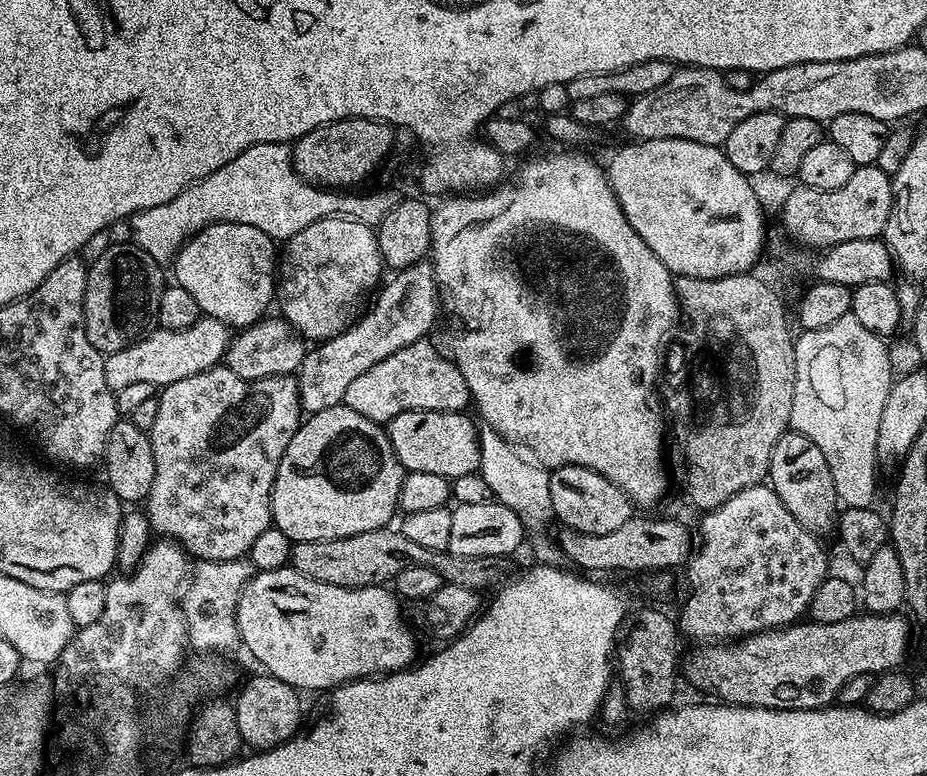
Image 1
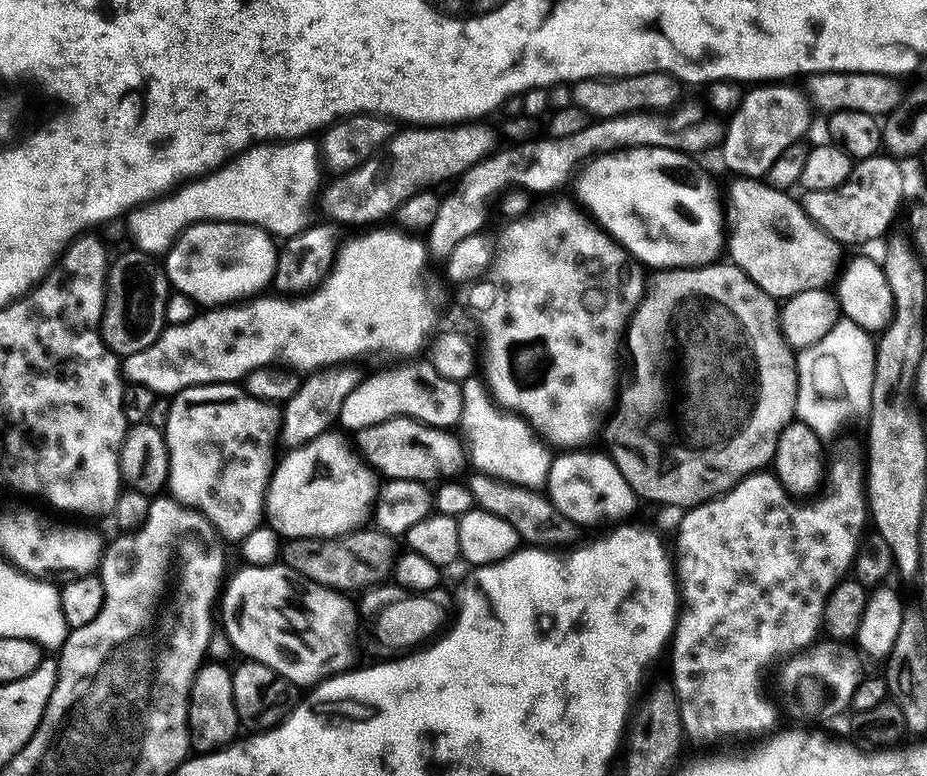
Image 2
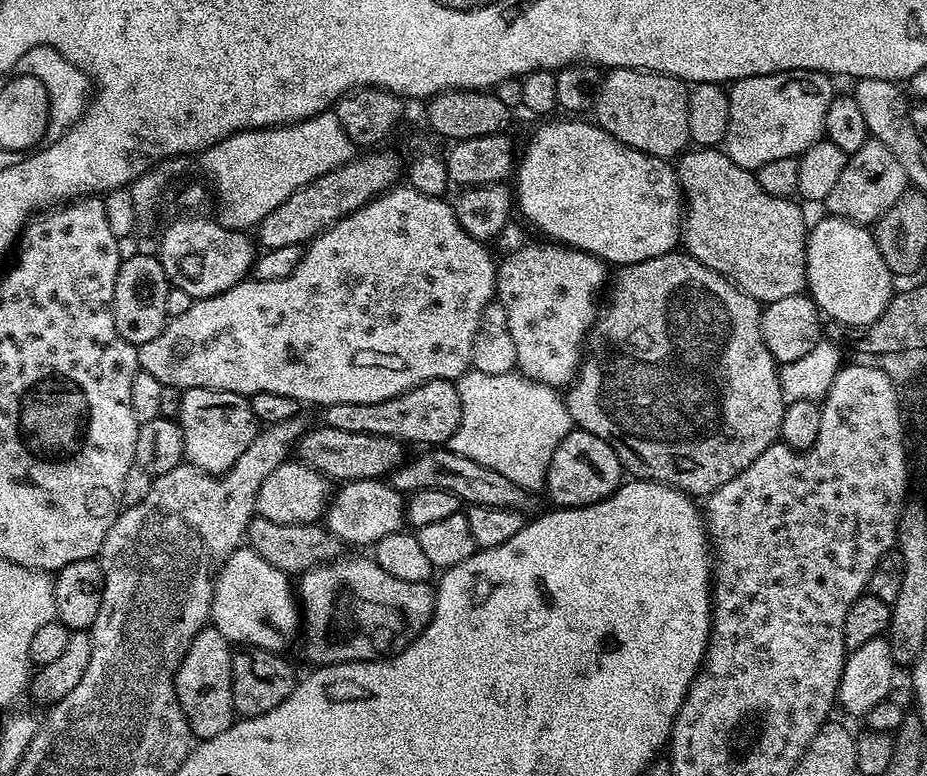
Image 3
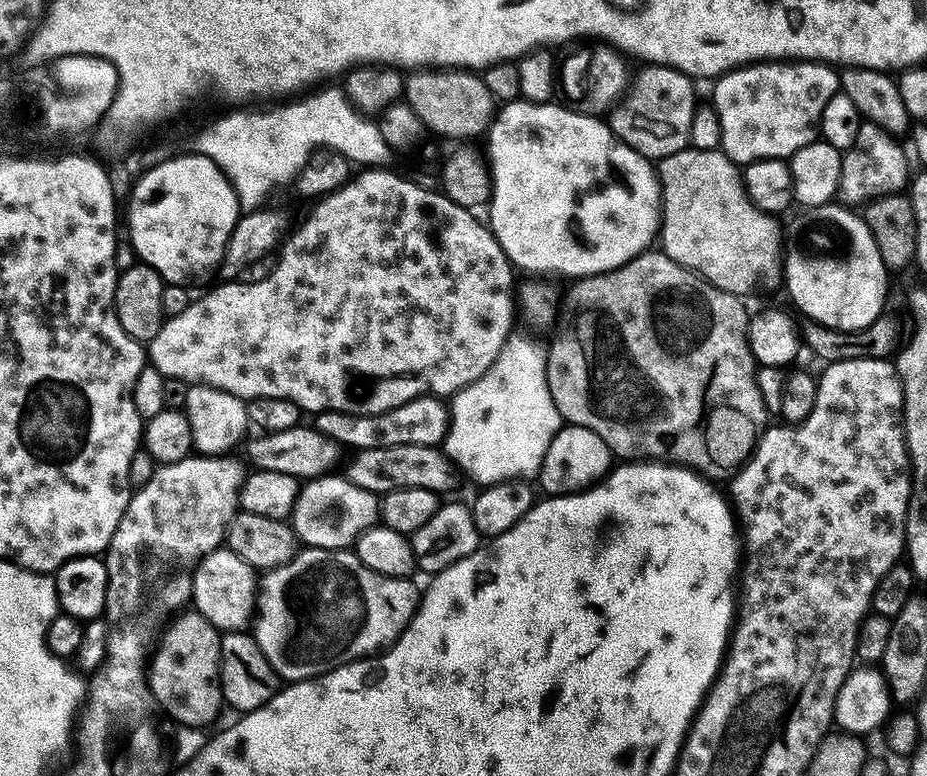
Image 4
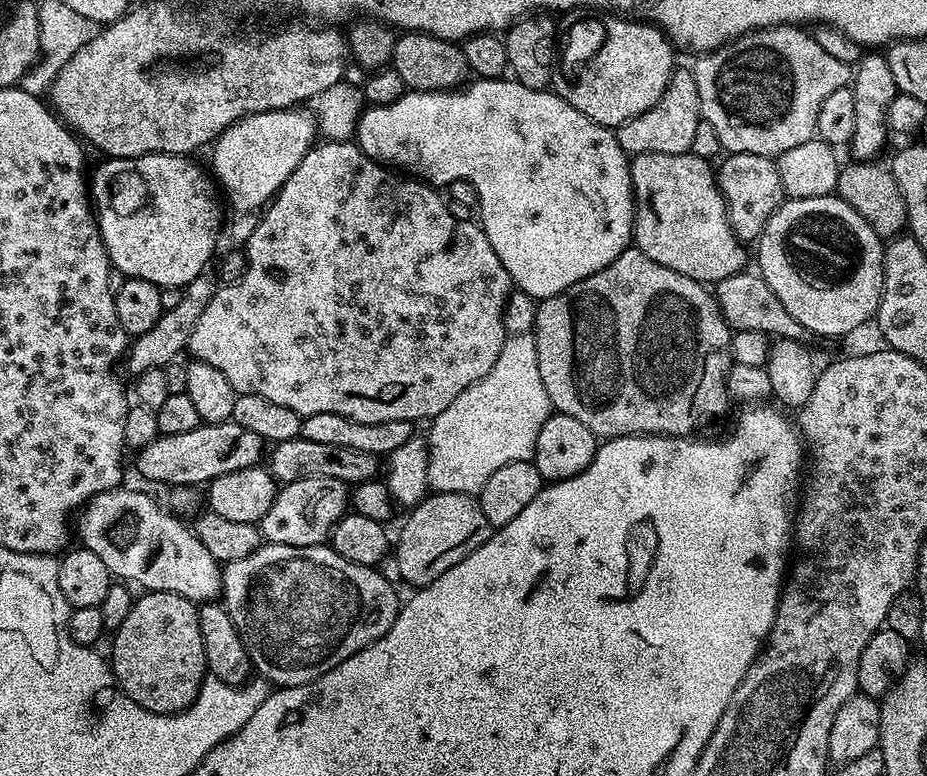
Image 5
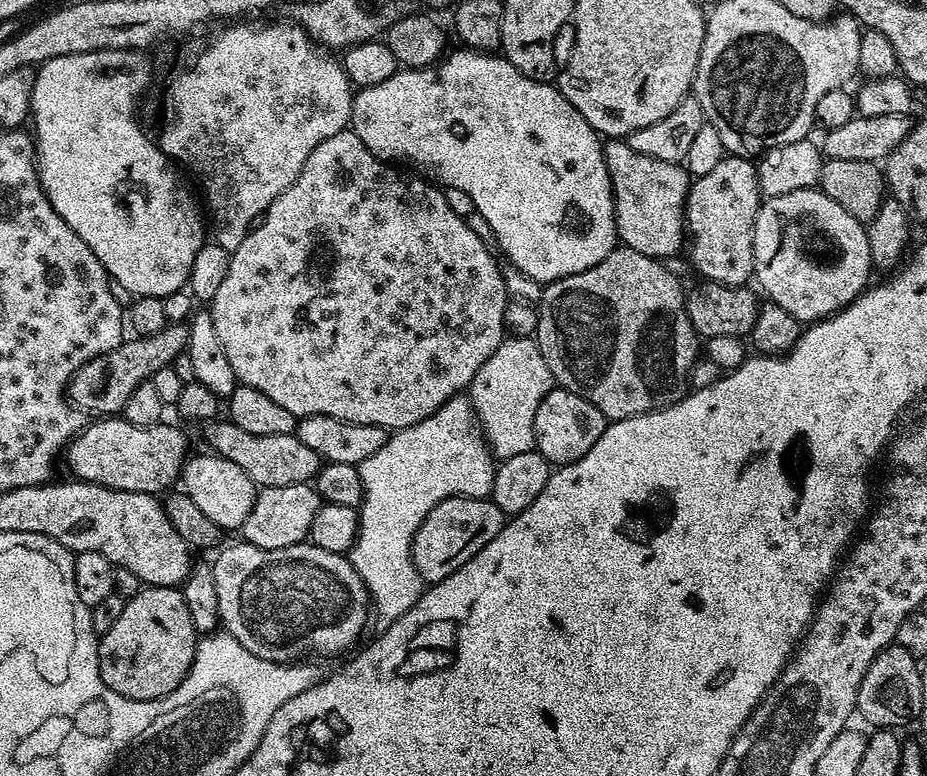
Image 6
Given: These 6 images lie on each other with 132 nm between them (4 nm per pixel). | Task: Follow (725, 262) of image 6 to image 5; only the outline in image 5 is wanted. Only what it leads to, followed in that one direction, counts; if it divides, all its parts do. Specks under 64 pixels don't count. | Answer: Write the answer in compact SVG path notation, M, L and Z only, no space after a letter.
M734 152L725 155L719 164L716 183L719 184L720 193L724 196L728 220L736 231L737 240L741 242L759 241L766 222L779 210L780 205L786 199L782 186L782 174L778 174L775 159L762 154Z

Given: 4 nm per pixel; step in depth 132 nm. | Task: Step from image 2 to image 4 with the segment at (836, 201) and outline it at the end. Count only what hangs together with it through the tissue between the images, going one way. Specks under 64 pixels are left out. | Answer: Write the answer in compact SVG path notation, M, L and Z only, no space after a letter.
M861 123L858 138L854 138L854 146L842 155L842 178L840 179L839 199L848 206L860 206L875 196L888 196L891 192L900 192L909 183L908 156L893 133L887 132L880 124Z

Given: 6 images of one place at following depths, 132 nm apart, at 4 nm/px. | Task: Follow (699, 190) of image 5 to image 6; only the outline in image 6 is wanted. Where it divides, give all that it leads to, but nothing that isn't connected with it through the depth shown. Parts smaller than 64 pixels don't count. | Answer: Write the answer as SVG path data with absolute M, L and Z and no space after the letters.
M612 138L604 144L604 161L612 183L612 197L616 207L616 234L619 243L626 248L638 250L638 254L668 258L686 244L686 225L684 223L684 206L688 202L690 177L683 163L662 162L662 158L649 158L630 150L627 139Z

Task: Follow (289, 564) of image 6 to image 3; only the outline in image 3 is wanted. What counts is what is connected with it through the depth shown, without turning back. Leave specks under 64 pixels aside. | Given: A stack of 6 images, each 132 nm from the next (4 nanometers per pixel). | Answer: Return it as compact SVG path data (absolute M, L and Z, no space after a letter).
M368 558L344 559L318 564L298 580L304 656L312 666L391 657L412 643L432 617L431 587L398 582Z

